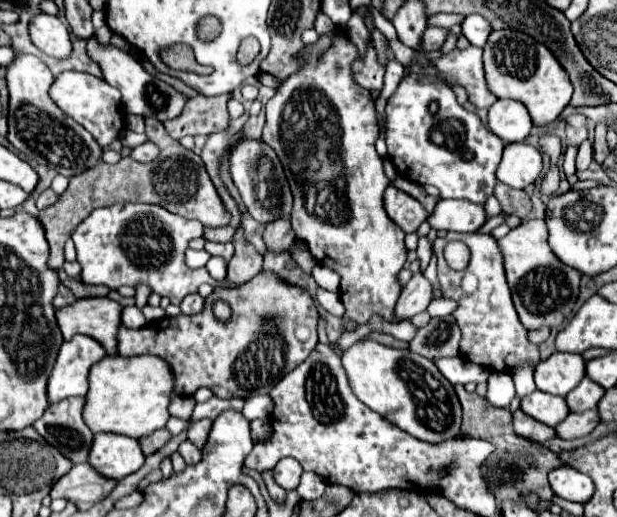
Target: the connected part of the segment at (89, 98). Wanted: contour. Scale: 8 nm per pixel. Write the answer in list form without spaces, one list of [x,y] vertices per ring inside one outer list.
[[[64,71],[62,75],[56,77],[52,89],[52,99],[56,105],[70,115],[76,123],[80,123],[84,129],[92,133],[92,137],[100,143],[102,149],[110,147],[122,133],[124,129],[124,111],[120,105],[120,91],[110,87],[104,79],[94,77],[90,73],[78,73],[78,71]]]

